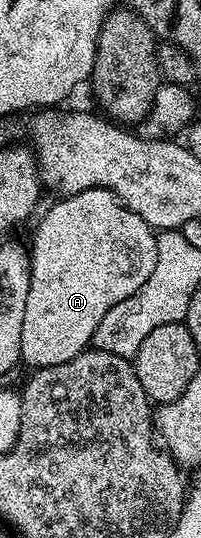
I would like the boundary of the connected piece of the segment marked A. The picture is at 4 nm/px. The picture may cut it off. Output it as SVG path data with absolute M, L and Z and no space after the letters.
M85 189L59 199L40 220L30 245L30 276L20 340L21 359L32 369L66 363L86 349L103 316L147 282L158 260L157 234L138 213L122 205L113 191Z

